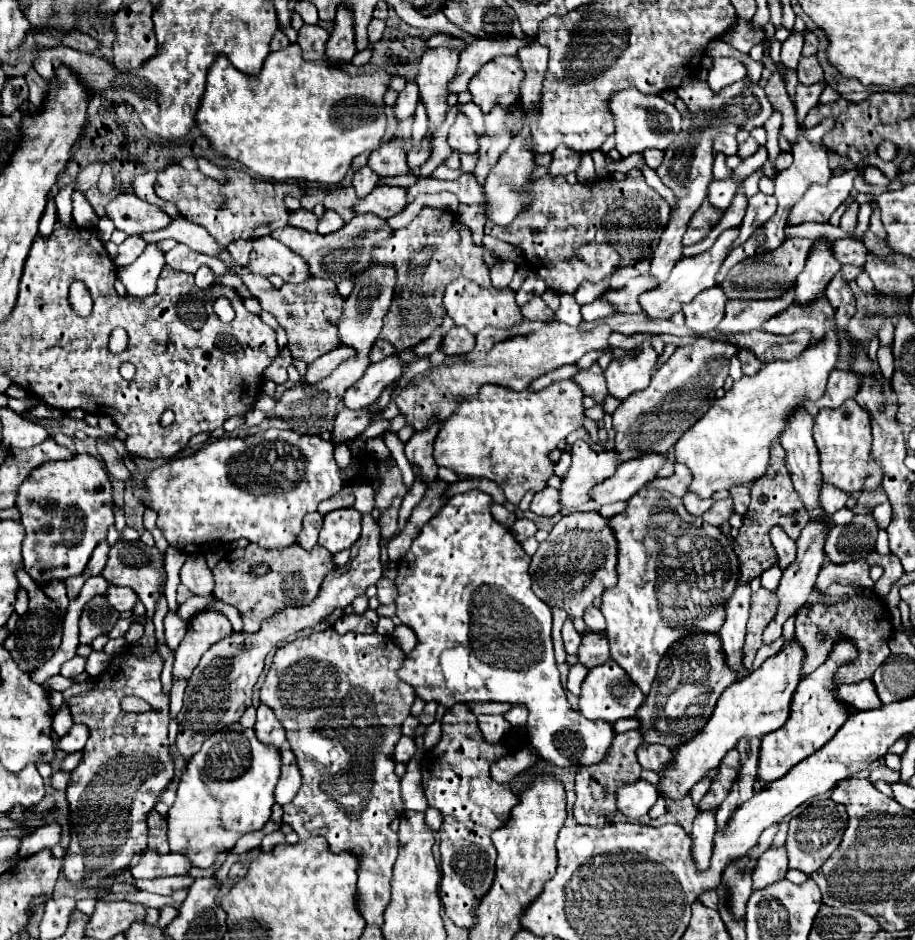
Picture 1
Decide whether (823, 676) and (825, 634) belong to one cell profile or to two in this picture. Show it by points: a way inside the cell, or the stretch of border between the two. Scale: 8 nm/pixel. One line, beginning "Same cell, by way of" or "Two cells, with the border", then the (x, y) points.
Two cells, with the border (801, 678), (810, 675), (818, 667), (821, 667), (832, 654), (836, 643), (839, 643), (841, 640), (848, 640), (853, 644)

